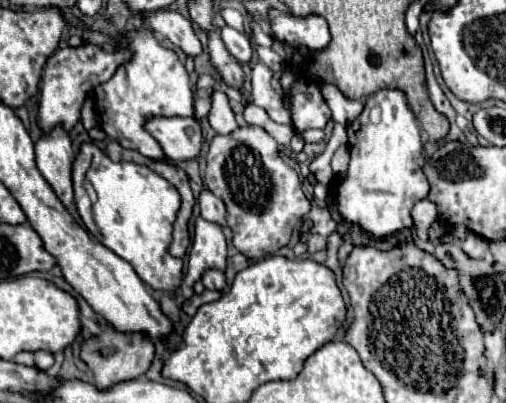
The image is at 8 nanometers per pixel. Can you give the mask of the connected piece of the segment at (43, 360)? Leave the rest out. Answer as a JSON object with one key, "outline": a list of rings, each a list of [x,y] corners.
{"outline":[[[36,351],[34,355],[36,355],[36,367],[38,367],[40,371],[46,371],[46,369],[52,367],[52,363],[54,363],[52,353],[48,353],[48,351]]]}

